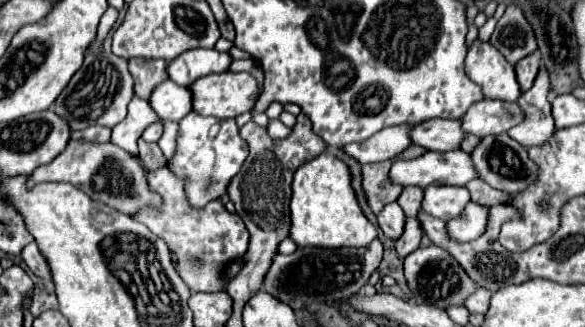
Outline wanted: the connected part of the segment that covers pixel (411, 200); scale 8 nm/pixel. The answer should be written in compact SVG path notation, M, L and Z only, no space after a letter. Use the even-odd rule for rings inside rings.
M407 186L401 196L397 198L397 202L401 204L401 208L405 210L405 216L411 218L421 210L421 198L423 198L423 190L417 186Z

